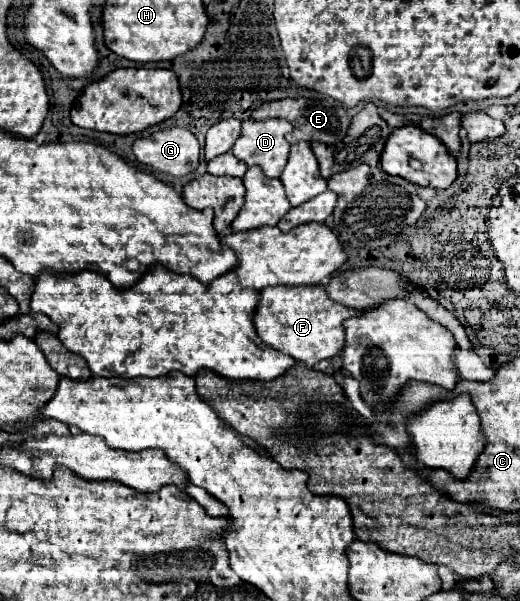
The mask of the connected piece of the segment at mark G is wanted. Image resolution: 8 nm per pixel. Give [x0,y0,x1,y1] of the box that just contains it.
[132,128,200,178]

